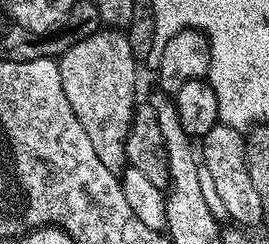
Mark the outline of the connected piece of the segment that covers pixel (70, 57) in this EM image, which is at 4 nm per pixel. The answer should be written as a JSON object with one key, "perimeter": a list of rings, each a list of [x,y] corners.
{"perimeter":[[[100,27],[89,39],[81,39],[73,43],[65,52],[58,54],[61,71],[61,87],[65,87],[65,99],[69,99],[69,107],[73,107],[73,115],[77,115],[77,123],[85,127],[85,135],[89,135],[89,143],[93,143],[93,151],[97,151],[97,159],[109,167],[109,171],[118,174],[127,165],[125,143],[127,132],[131,126],[131,117],[135,114],[137,98],[135,98],[135,68],[137,62],[129,47],[126,32],[119,27]]]}

